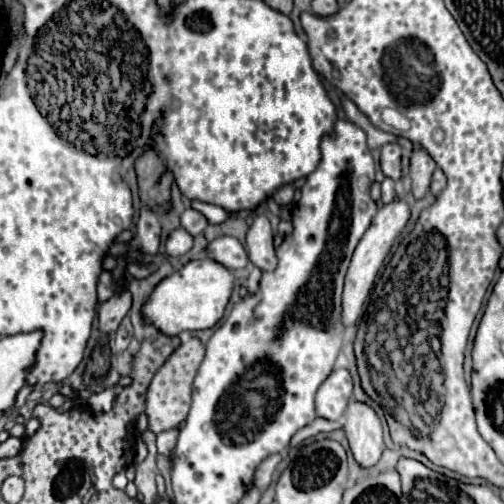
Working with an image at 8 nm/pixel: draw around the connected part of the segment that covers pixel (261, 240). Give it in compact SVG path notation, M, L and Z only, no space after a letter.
M257 215L245 235L245 245L249 251L249 259L261 271L273 271L277 265L275 247L273 247L273 233L269 219L265 215Z

